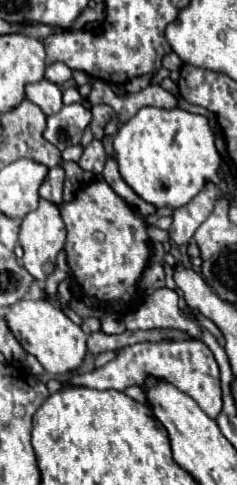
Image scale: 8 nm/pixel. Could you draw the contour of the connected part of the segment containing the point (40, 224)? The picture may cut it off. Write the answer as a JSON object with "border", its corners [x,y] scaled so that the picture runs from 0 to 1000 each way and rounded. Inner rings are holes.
{"border":[[[165,412],[165,429],[122,437],[97,458],[89,458],[89,478],[80,478],[80,503],[97,507],[97,548],[105,557],[148,569],[165,581],[181,581],[241,544],[241,524],[266,515],[274,503],[274,466],[249,445],[249,429],[198,412]]]}

